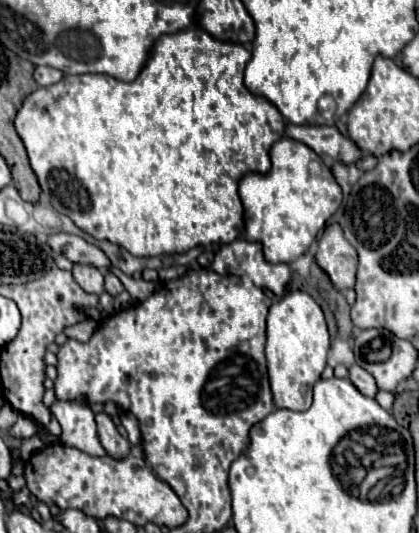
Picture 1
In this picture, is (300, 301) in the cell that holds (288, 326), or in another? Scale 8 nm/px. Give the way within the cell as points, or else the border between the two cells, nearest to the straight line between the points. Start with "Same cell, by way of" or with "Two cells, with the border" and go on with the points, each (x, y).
Same cell, by way of (288, 324), (294, 319)

